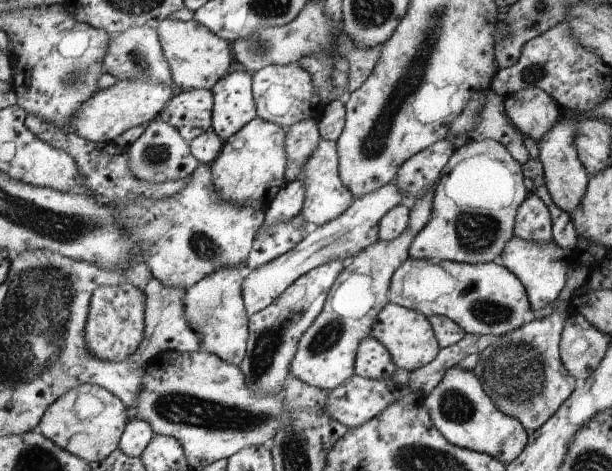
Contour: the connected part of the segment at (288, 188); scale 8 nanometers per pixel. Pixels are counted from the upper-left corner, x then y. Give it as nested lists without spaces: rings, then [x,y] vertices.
[[[297,180],[289,182],[266,211],[266,220],[263,226],[266,228],[275,227],[277,224],[287,223],[299,217],[299,214],[304,210],[305,200],[304,185]]]

